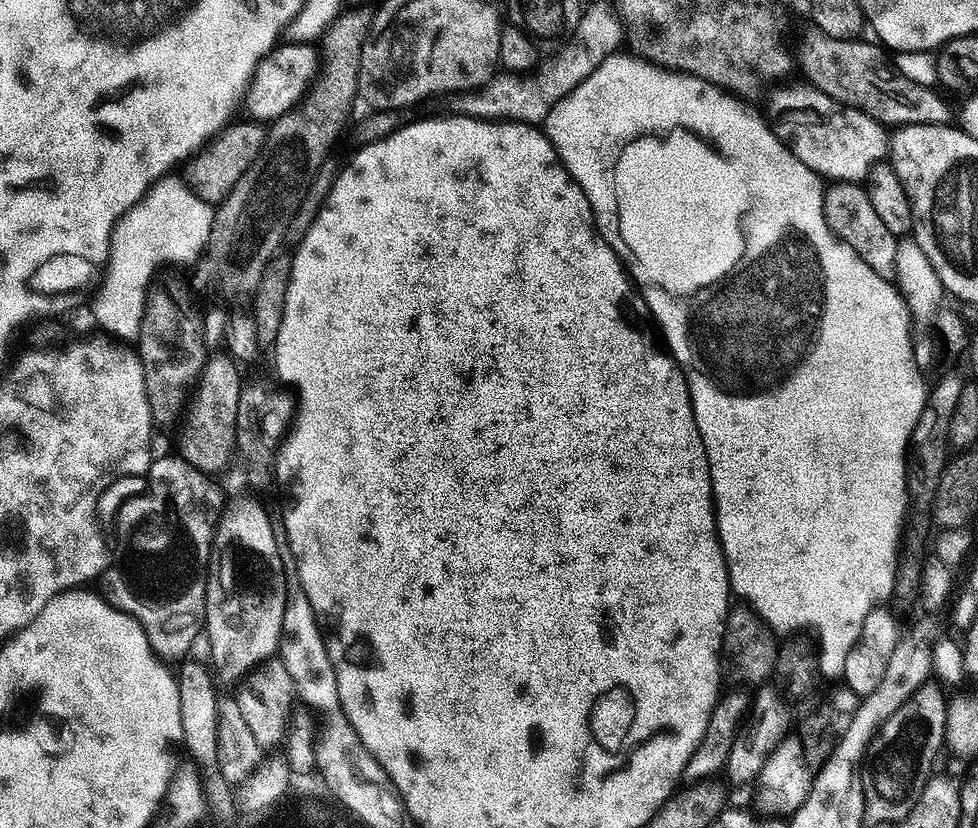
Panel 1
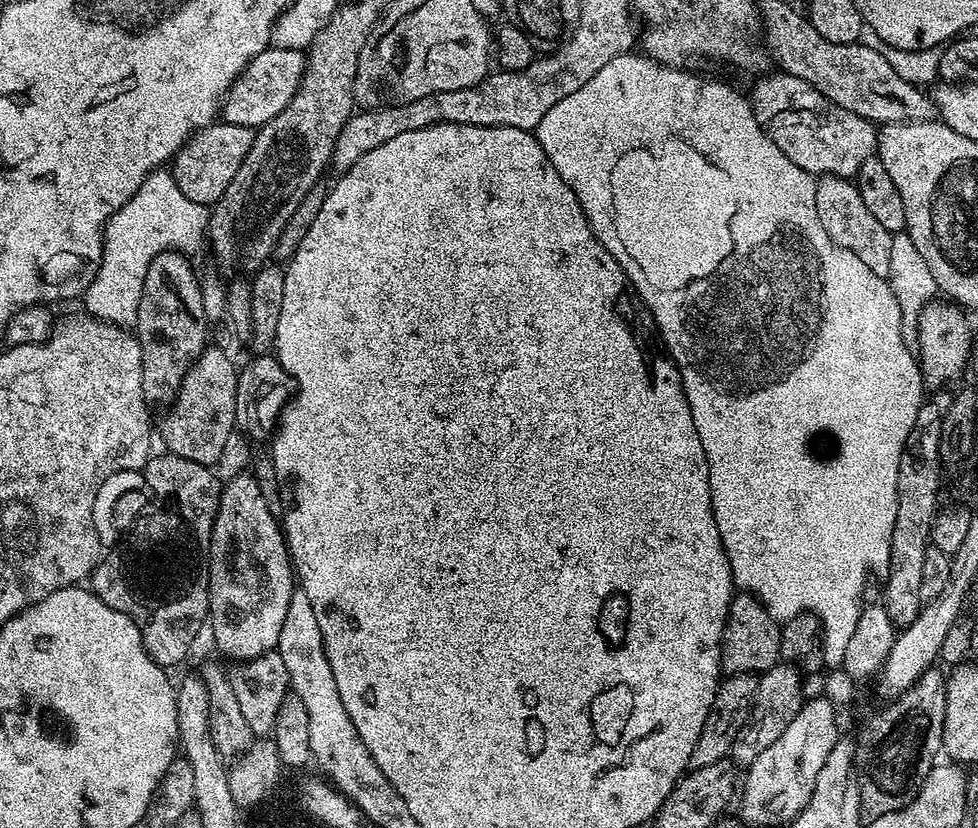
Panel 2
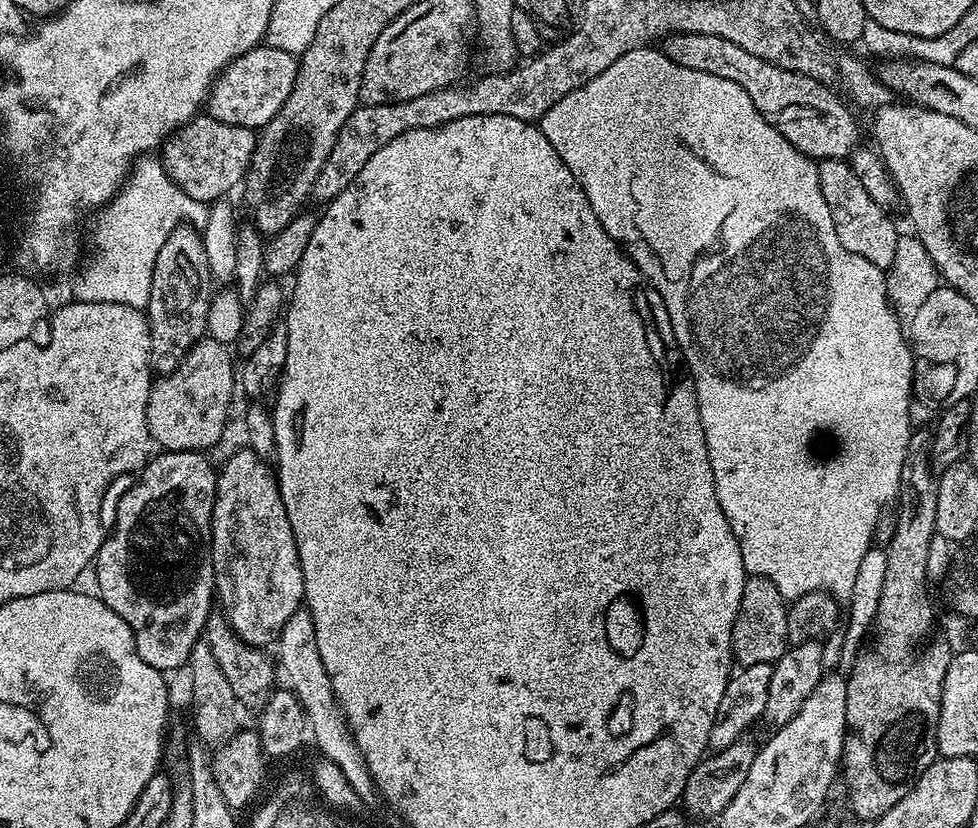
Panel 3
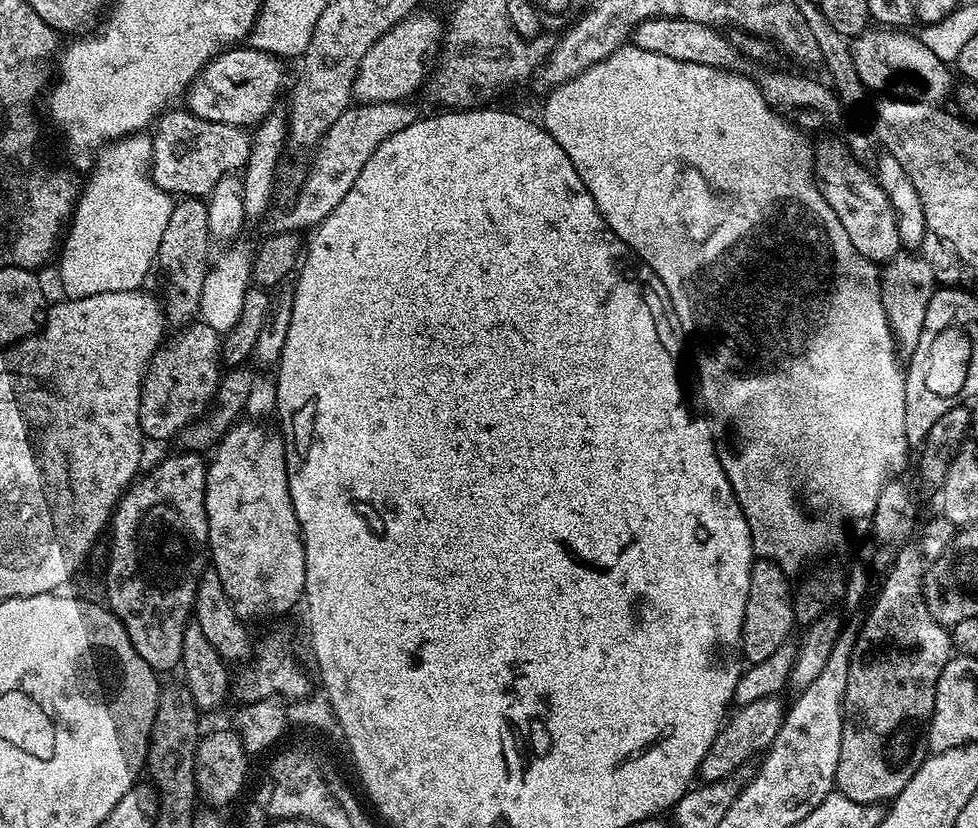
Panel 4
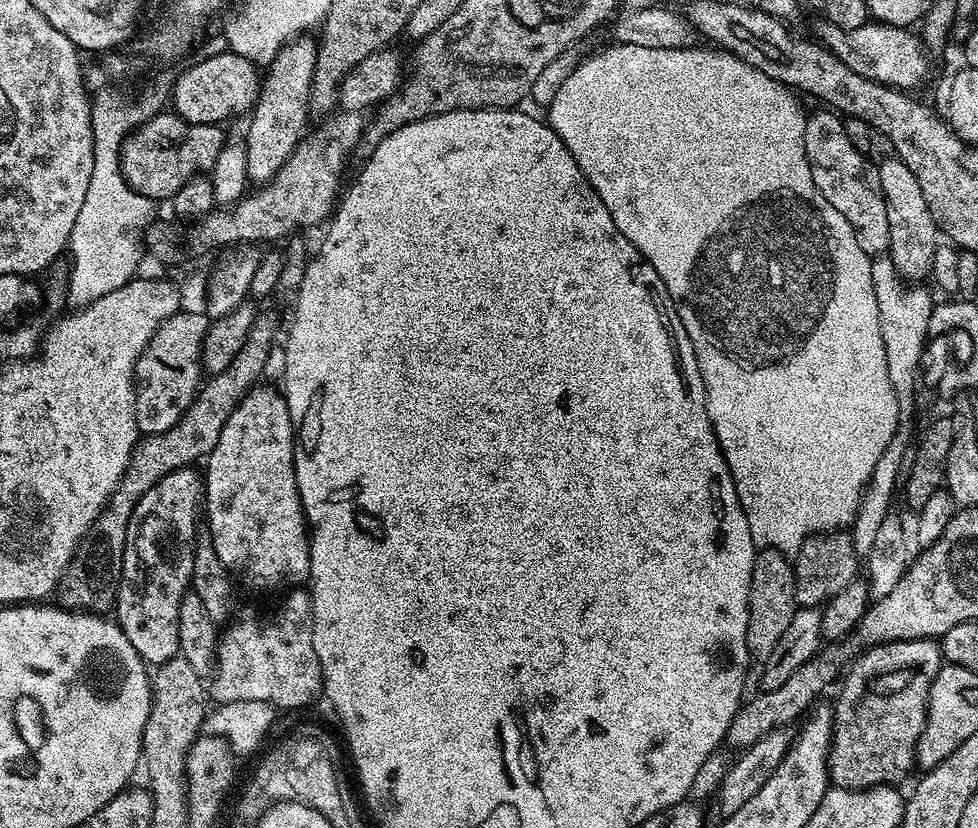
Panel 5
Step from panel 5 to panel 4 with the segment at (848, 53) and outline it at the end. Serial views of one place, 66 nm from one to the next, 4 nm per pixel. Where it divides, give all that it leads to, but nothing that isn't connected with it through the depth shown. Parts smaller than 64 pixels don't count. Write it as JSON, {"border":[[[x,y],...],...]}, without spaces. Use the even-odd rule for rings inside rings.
{"border":[[[872,26],[861,32],[850,44],[854,70],[858,74],[858,78],[862,78],[865,89],[872,91],[873,88],[874,91],[880,92],[876,94],[887,94],[889,97],[901,100],[920,100],[924,104],[939,105],[948,95],[950,97],[953,95],[953,69],[945,60],[938,58],[938,54],[934,54],[934,50],[930,50],[930,46],[923,44],[919,35],[912,33],[911,36],[908,32],[911,31],[897,30],[892,26]]]}

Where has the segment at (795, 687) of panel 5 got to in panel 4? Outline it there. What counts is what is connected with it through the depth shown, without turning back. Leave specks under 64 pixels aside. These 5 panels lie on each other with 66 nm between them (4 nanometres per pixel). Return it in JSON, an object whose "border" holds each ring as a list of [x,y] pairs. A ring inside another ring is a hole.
{"border":[[[779,695],[760,698],[758,702],[741,705],[725,719],[720,732],[714,738],[710,750],[706,750],[706,758],[700,763],[699,779],[704,782],[724,780],[734,776],[740,769],[751,765],[752,759],[768,751],[775,740],[779,728],[783,726],[786,704],[780,701]]]}

